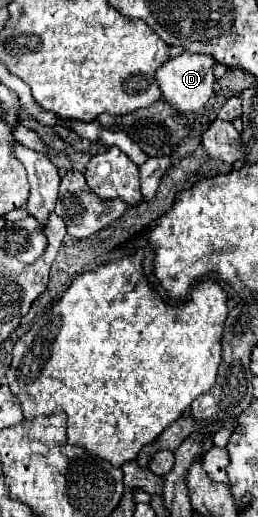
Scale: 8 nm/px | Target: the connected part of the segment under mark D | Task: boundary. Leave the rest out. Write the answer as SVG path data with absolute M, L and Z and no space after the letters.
M184 51L182 55L168 59L158 71L156 71L156 83L162 91L162 99L178 113L192 113L202 109L208 99L212 97L214 89L214 71L212 65L216 61L210 55L200 55L200 53L188 53Z

